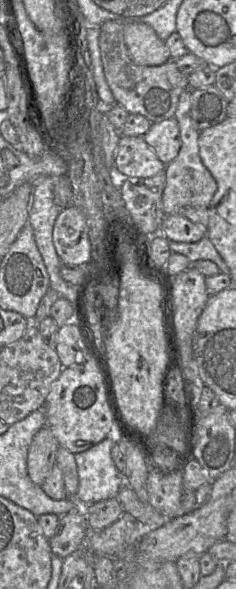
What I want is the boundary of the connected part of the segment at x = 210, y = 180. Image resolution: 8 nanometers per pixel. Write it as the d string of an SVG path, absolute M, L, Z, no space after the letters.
M187 88L181 93L174 115L180 129L181 148L177 157L164 169L166 185L162 194L162 203L166 215L180 214L180 209L186 206L208 208L217 190L216 180L204 166L199 155L198 137L200 131L190 116L192 90Z

